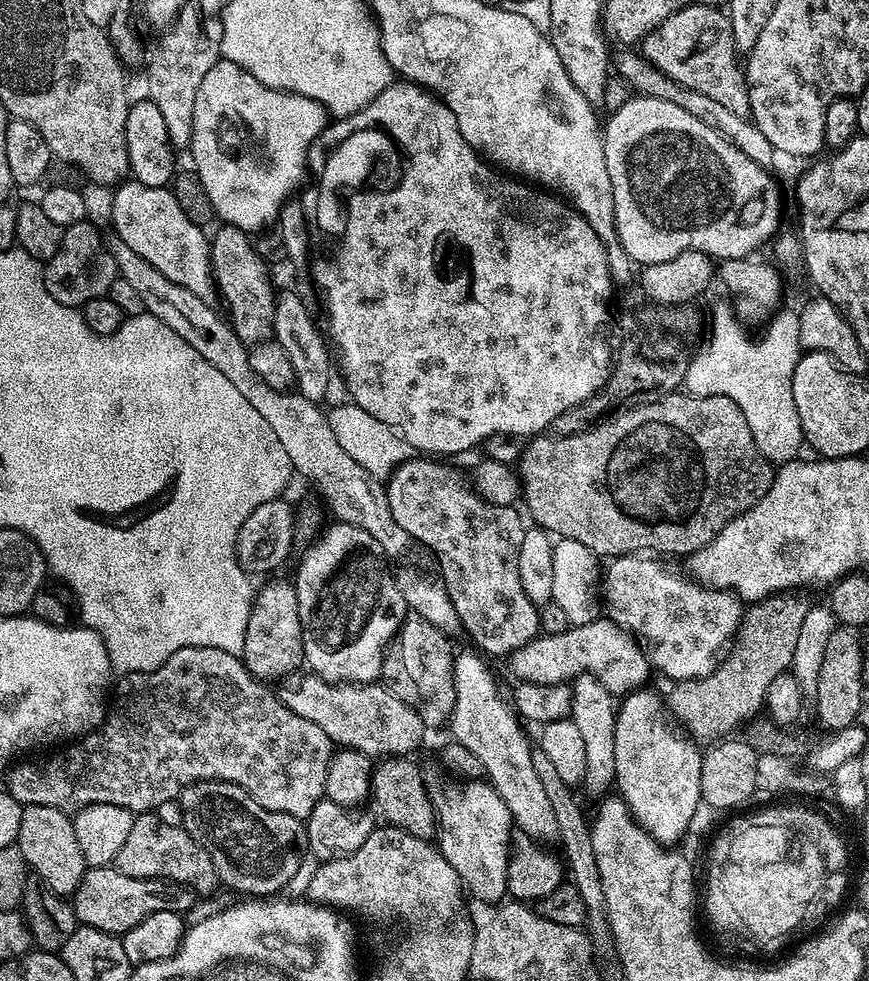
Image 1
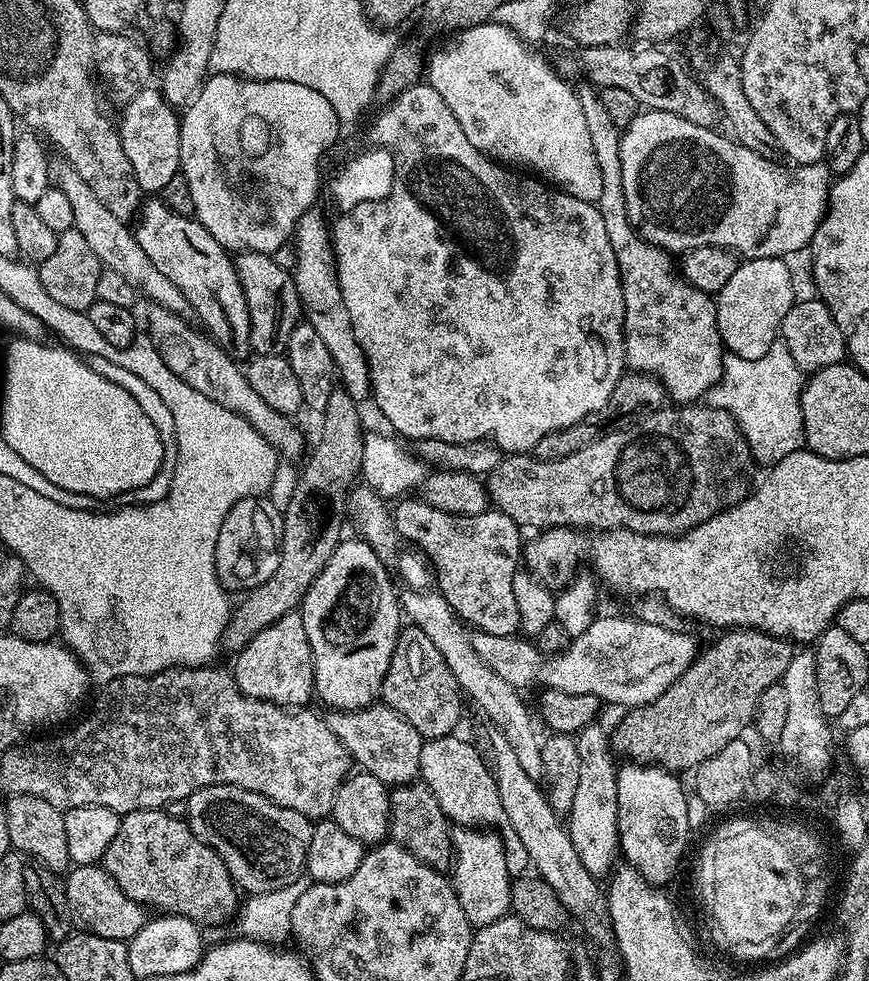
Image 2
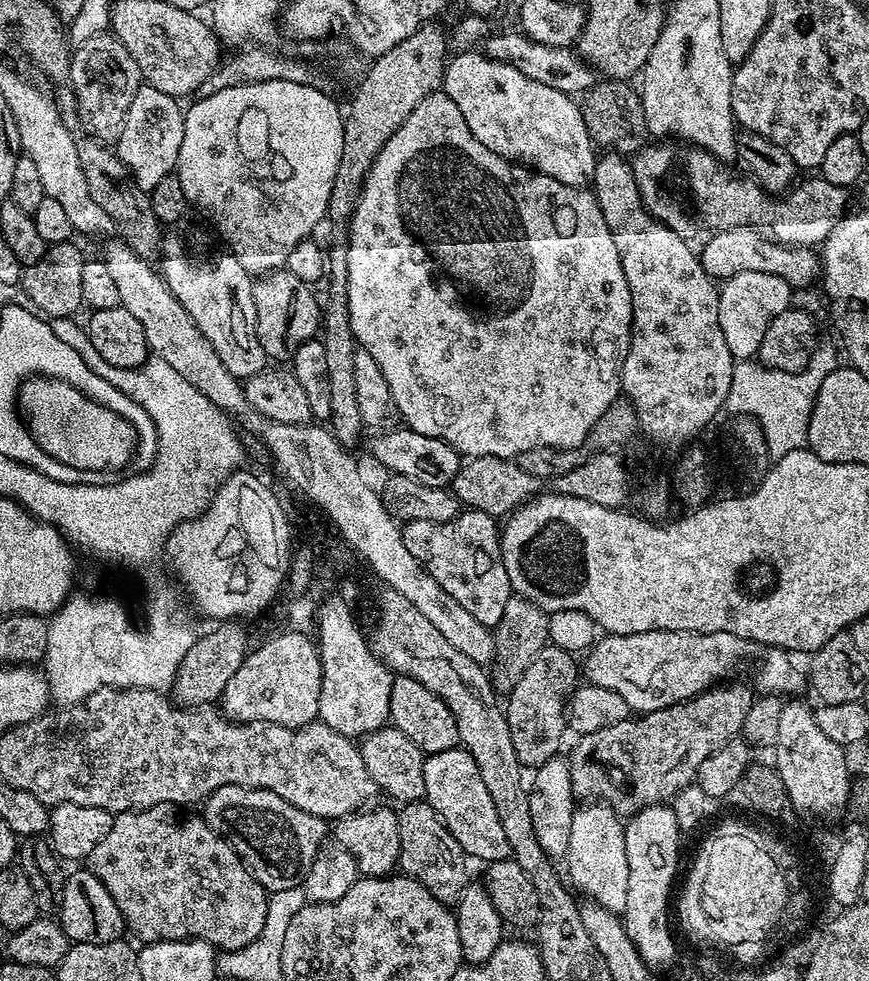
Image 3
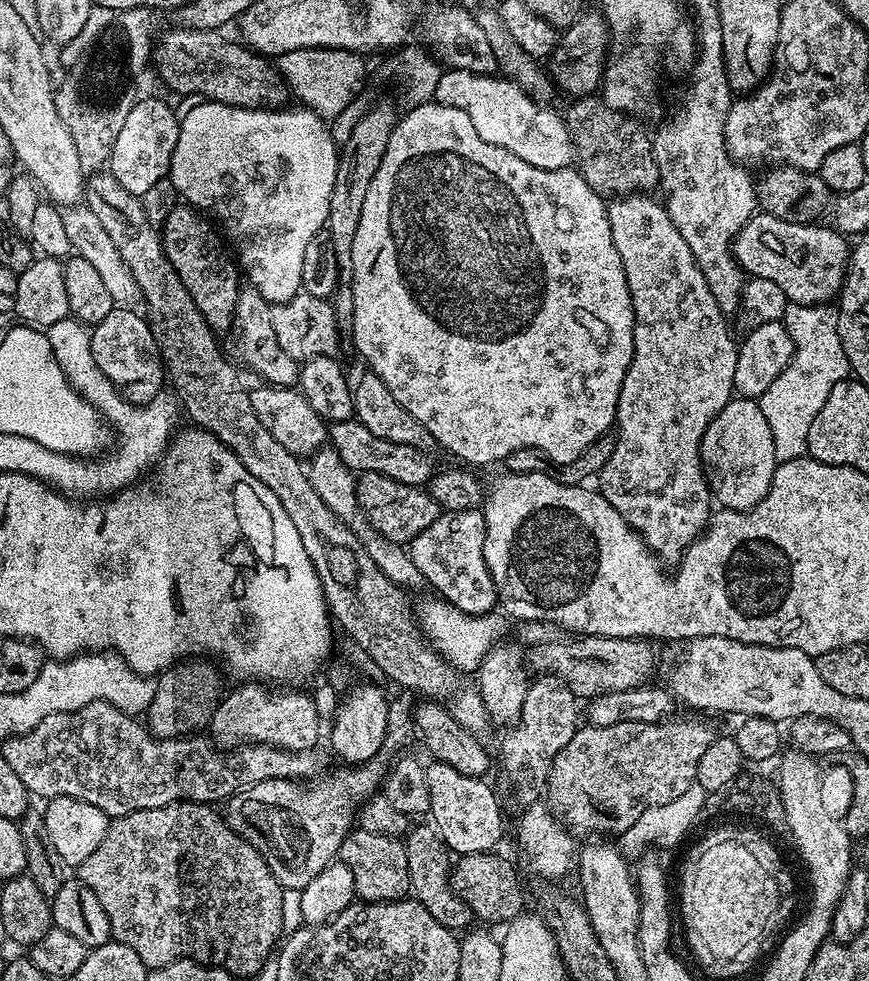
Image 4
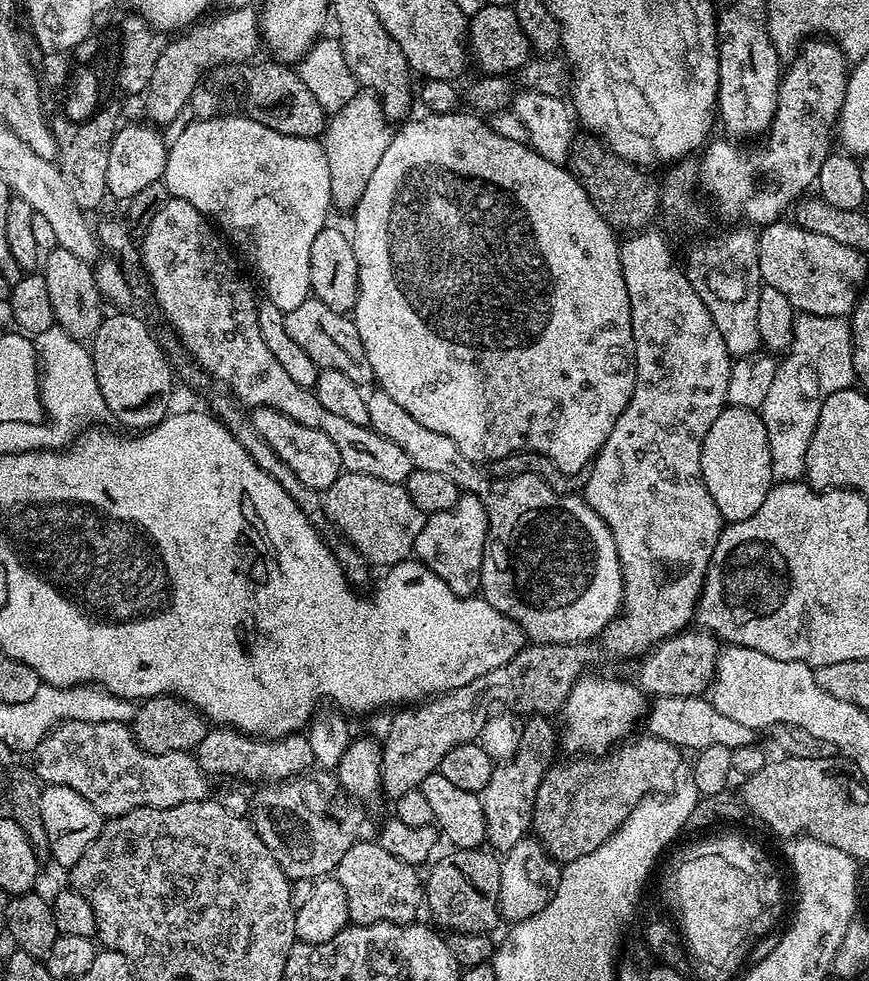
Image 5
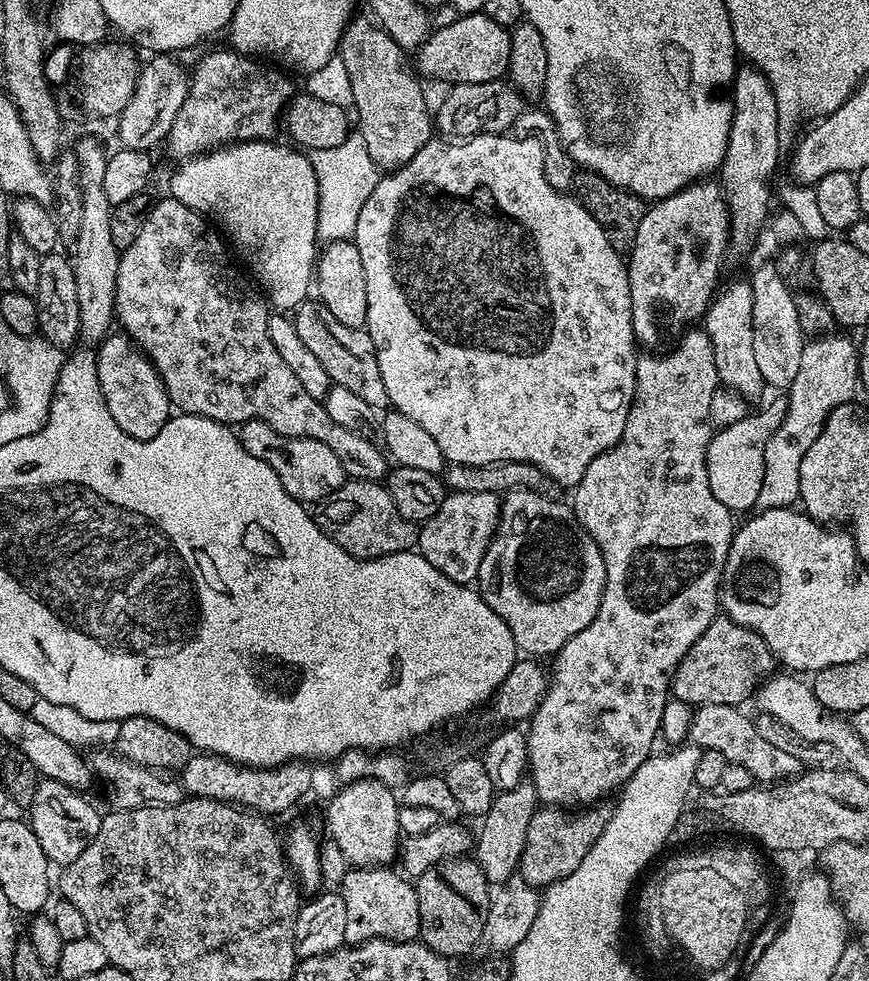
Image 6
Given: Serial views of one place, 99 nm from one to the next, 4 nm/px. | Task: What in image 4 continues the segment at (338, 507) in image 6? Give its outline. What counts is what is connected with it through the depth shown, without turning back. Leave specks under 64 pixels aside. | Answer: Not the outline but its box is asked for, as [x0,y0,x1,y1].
[356,472,442,546]

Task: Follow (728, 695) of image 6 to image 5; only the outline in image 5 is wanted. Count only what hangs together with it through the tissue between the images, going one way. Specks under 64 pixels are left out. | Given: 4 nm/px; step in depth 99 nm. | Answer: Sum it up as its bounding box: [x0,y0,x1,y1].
[638,630,718,697]

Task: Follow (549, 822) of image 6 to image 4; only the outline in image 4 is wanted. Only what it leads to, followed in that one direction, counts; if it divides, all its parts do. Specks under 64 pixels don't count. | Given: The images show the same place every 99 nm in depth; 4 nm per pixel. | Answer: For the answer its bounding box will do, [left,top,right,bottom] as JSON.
[546,718,714,837]

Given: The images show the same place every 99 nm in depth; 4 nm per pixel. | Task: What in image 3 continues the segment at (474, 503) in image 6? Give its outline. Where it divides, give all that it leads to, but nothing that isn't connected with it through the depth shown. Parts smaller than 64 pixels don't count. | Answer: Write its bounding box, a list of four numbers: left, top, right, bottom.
[402,510,514,629]

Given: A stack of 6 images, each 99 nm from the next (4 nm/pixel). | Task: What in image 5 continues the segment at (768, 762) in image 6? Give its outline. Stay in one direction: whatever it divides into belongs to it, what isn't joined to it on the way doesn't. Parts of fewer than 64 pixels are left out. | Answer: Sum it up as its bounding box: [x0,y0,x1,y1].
[647,696,754,750]

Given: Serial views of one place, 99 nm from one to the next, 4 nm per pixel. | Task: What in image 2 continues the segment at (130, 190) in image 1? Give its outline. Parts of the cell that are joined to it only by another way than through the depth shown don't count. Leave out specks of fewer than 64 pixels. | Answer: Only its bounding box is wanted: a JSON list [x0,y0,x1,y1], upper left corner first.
[134,197,250,358]

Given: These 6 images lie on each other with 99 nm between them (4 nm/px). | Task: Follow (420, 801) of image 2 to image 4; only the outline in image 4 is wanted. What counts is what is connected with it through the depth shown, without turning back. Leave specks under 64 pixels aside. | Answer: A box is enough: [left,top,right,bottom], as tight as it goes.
[404,822,474,930]

